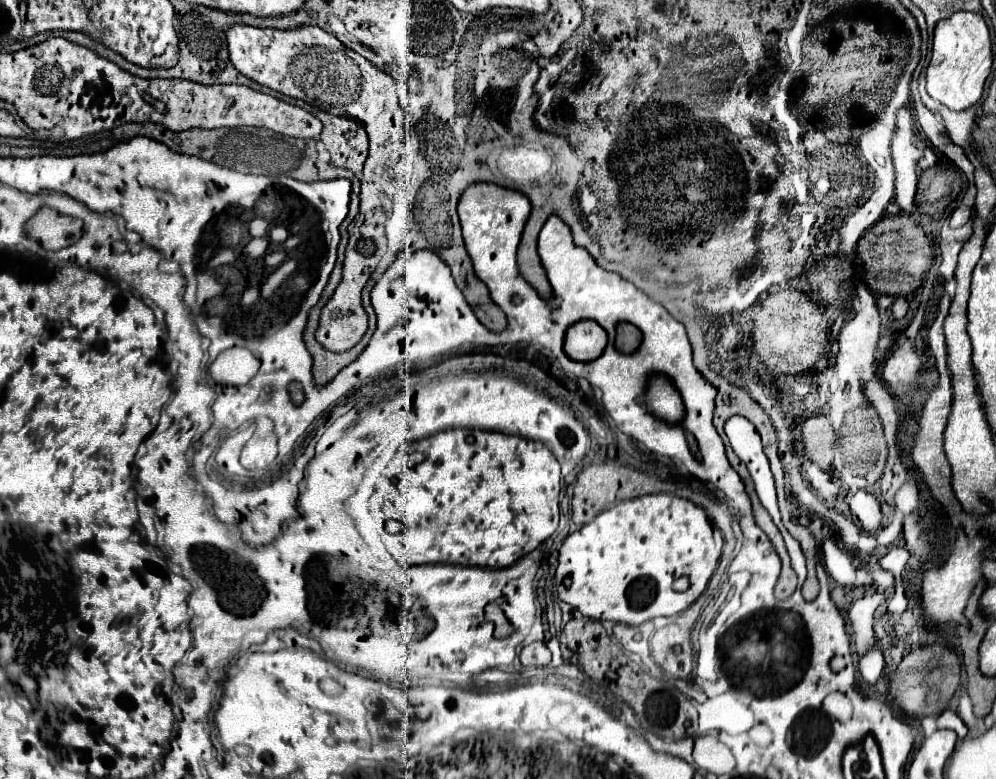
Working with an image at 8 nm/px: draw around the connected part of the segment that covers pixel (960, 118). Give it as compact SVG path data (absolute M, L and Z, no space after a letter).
M919 79L919 93L921 93L921 101L925 103L925 107L943 121L943 125L945 125L951 141L957 143L957 145L959 145L959 143L969 145L969 143L971 143L971 131L973 131L973 127L975 127L977 109L979 109L979 107L973 105L973 107L963 109L963 111L951 111L951 109L943 107L941 103L937 103L935 99L931 99L931 97L927 95L925 85L923 85L923 79Z

